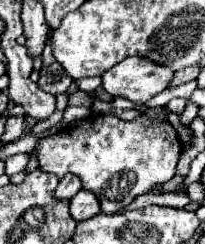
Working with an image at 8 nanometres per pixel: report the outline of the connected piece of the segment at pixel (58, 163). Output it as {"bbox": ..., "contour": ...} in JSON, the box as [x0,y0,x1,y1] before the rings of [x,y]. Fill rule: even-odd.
{"bbox":[28,114,182,214],"contour":[[[108,114],[108,116],[92,116],[80,126],[64,128],[48,138],[42,138],[36,144],[36,148],[28,154],[30,156],[36,154],[38,168],[48,174],[56,174],[58,178],[64,178],[66,174],[78,176],[82,180],[82,188],[90,190],[98,198],[102,212],[114,214],[114,212],[120,212],[124,206],[128,206],[136,196],[146,194],[154,186],[168,182],[176,174],[176,164],[178,164],[180,152],[182,152],[182,146],[180,146],[178,134],[168,120],[138,116],[130,122],[126,122],[126,120],[120,120],[112,114]]]}

